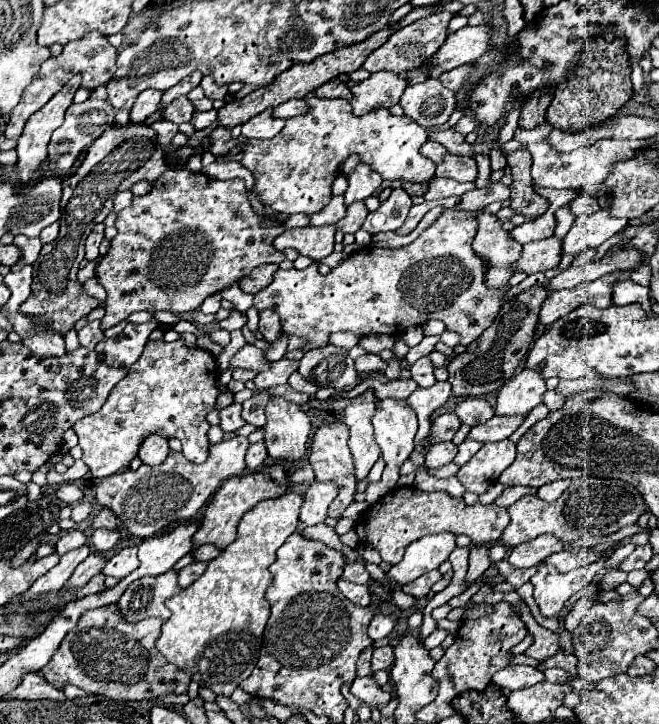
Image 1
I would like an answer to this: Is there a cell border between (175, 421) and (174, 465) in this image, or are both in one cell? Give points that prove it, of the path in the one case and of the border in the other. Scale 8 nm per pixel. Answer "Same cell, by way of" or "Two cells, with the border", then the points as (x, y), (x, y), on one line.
Two cells, with the border (182, 451), (183, 456), (185, 456), (185, 458), (189, 460), (189, 462), (195, 464), (202, 464), (208, 458), (208, 451), (210, 445)

